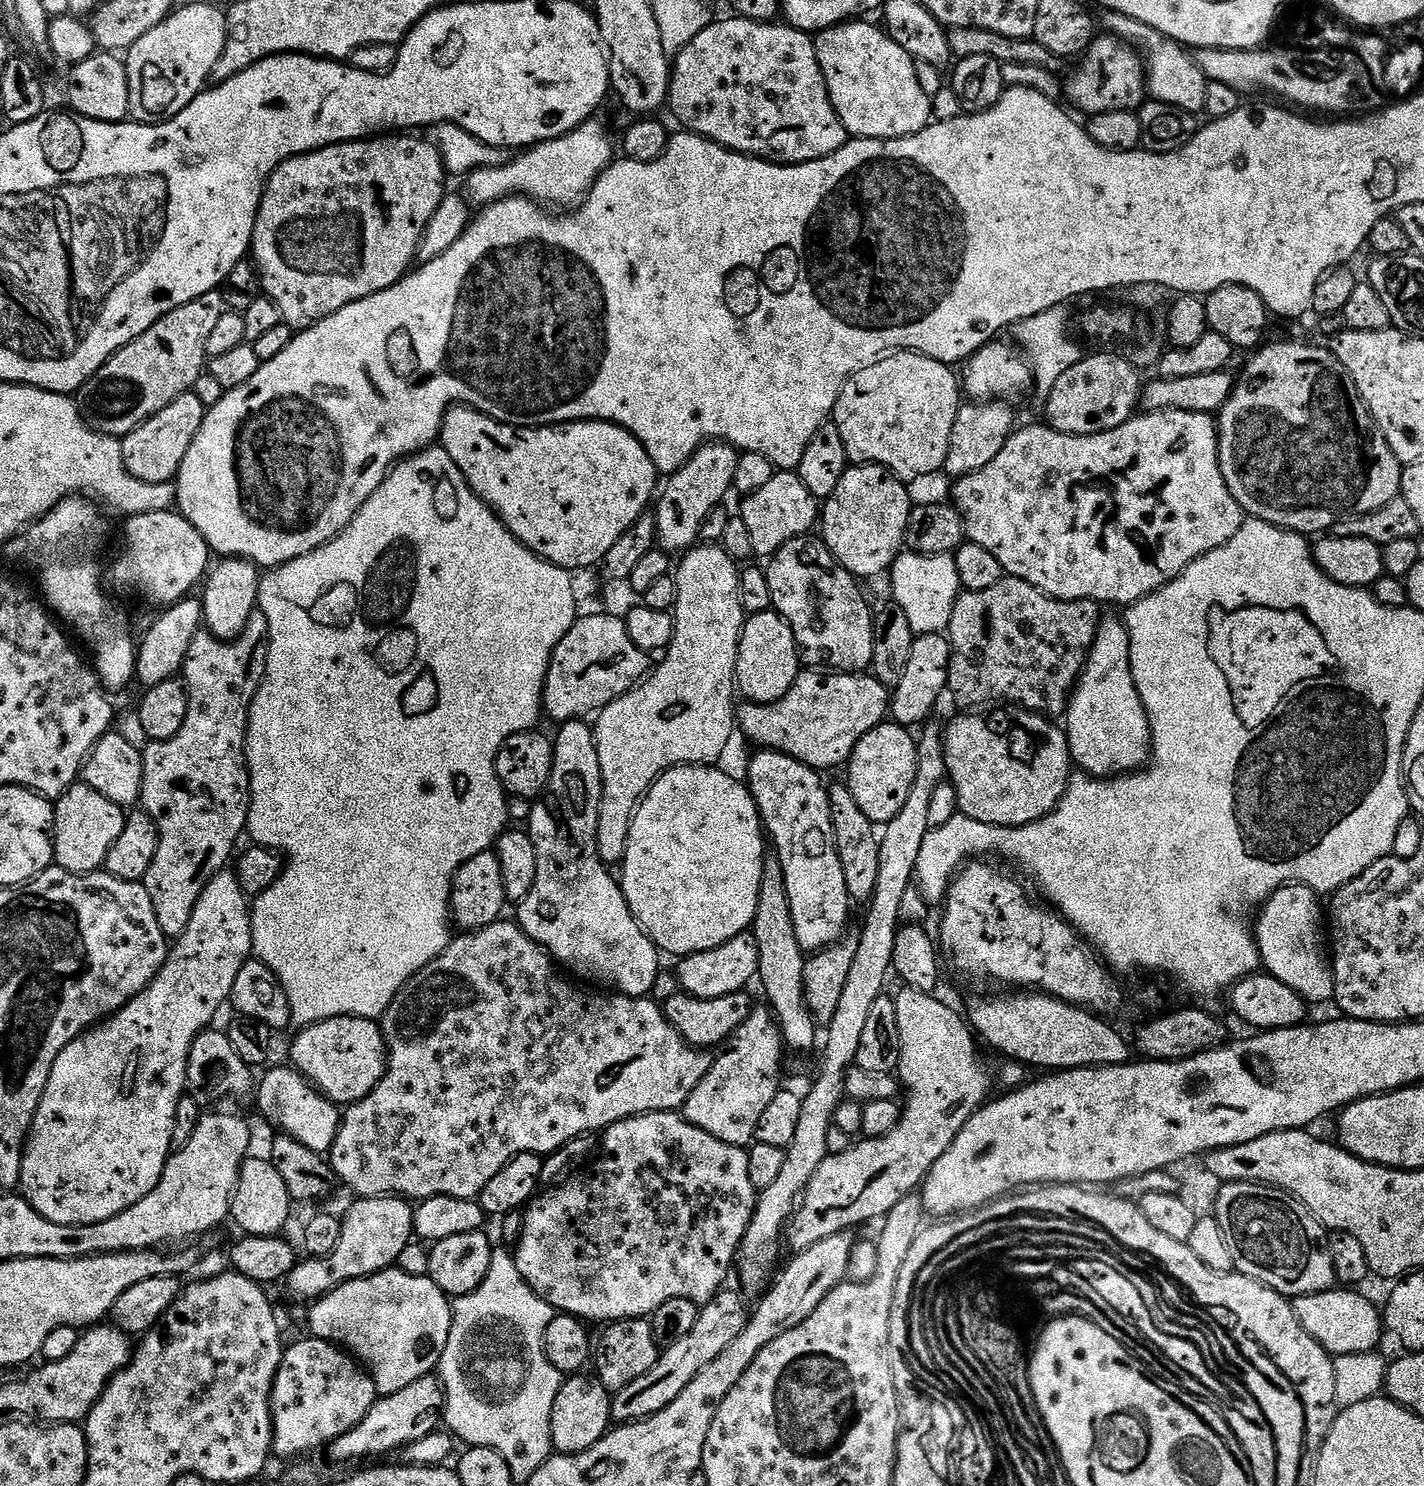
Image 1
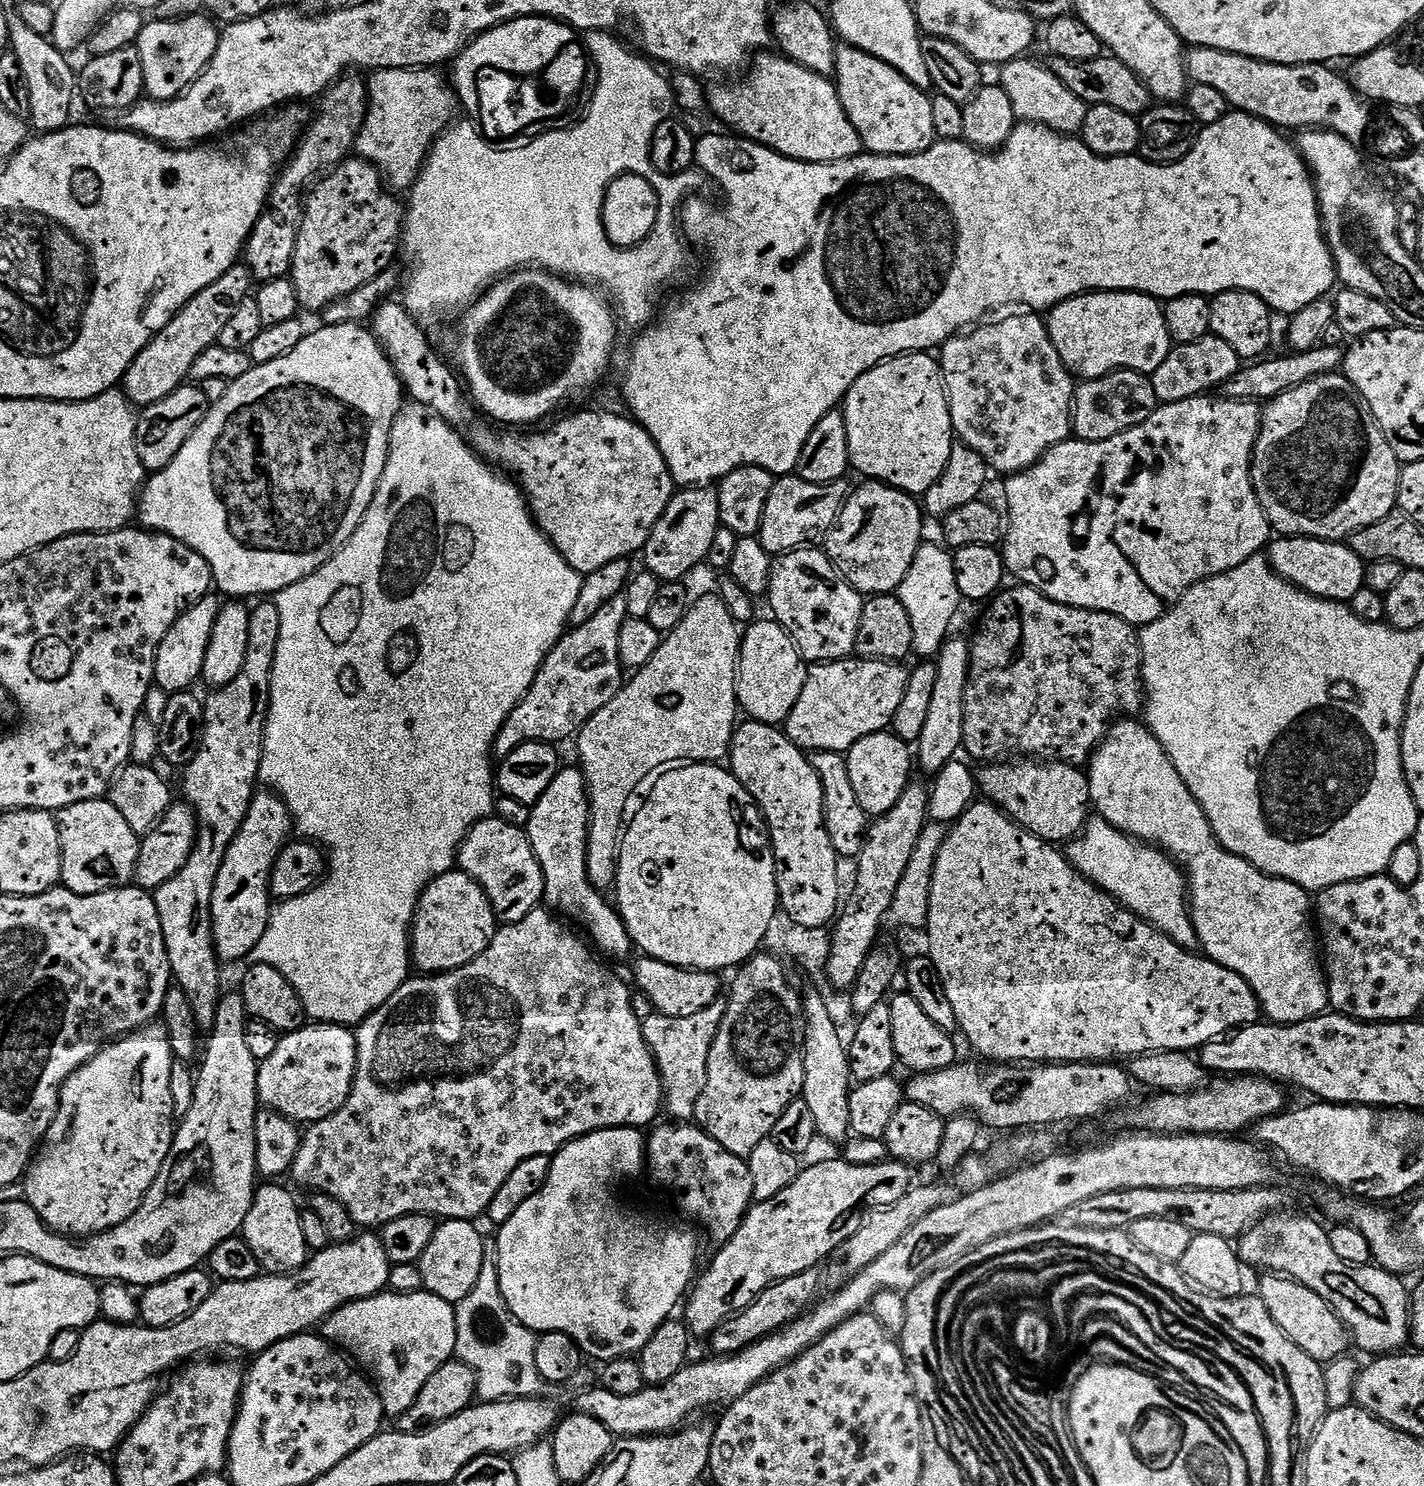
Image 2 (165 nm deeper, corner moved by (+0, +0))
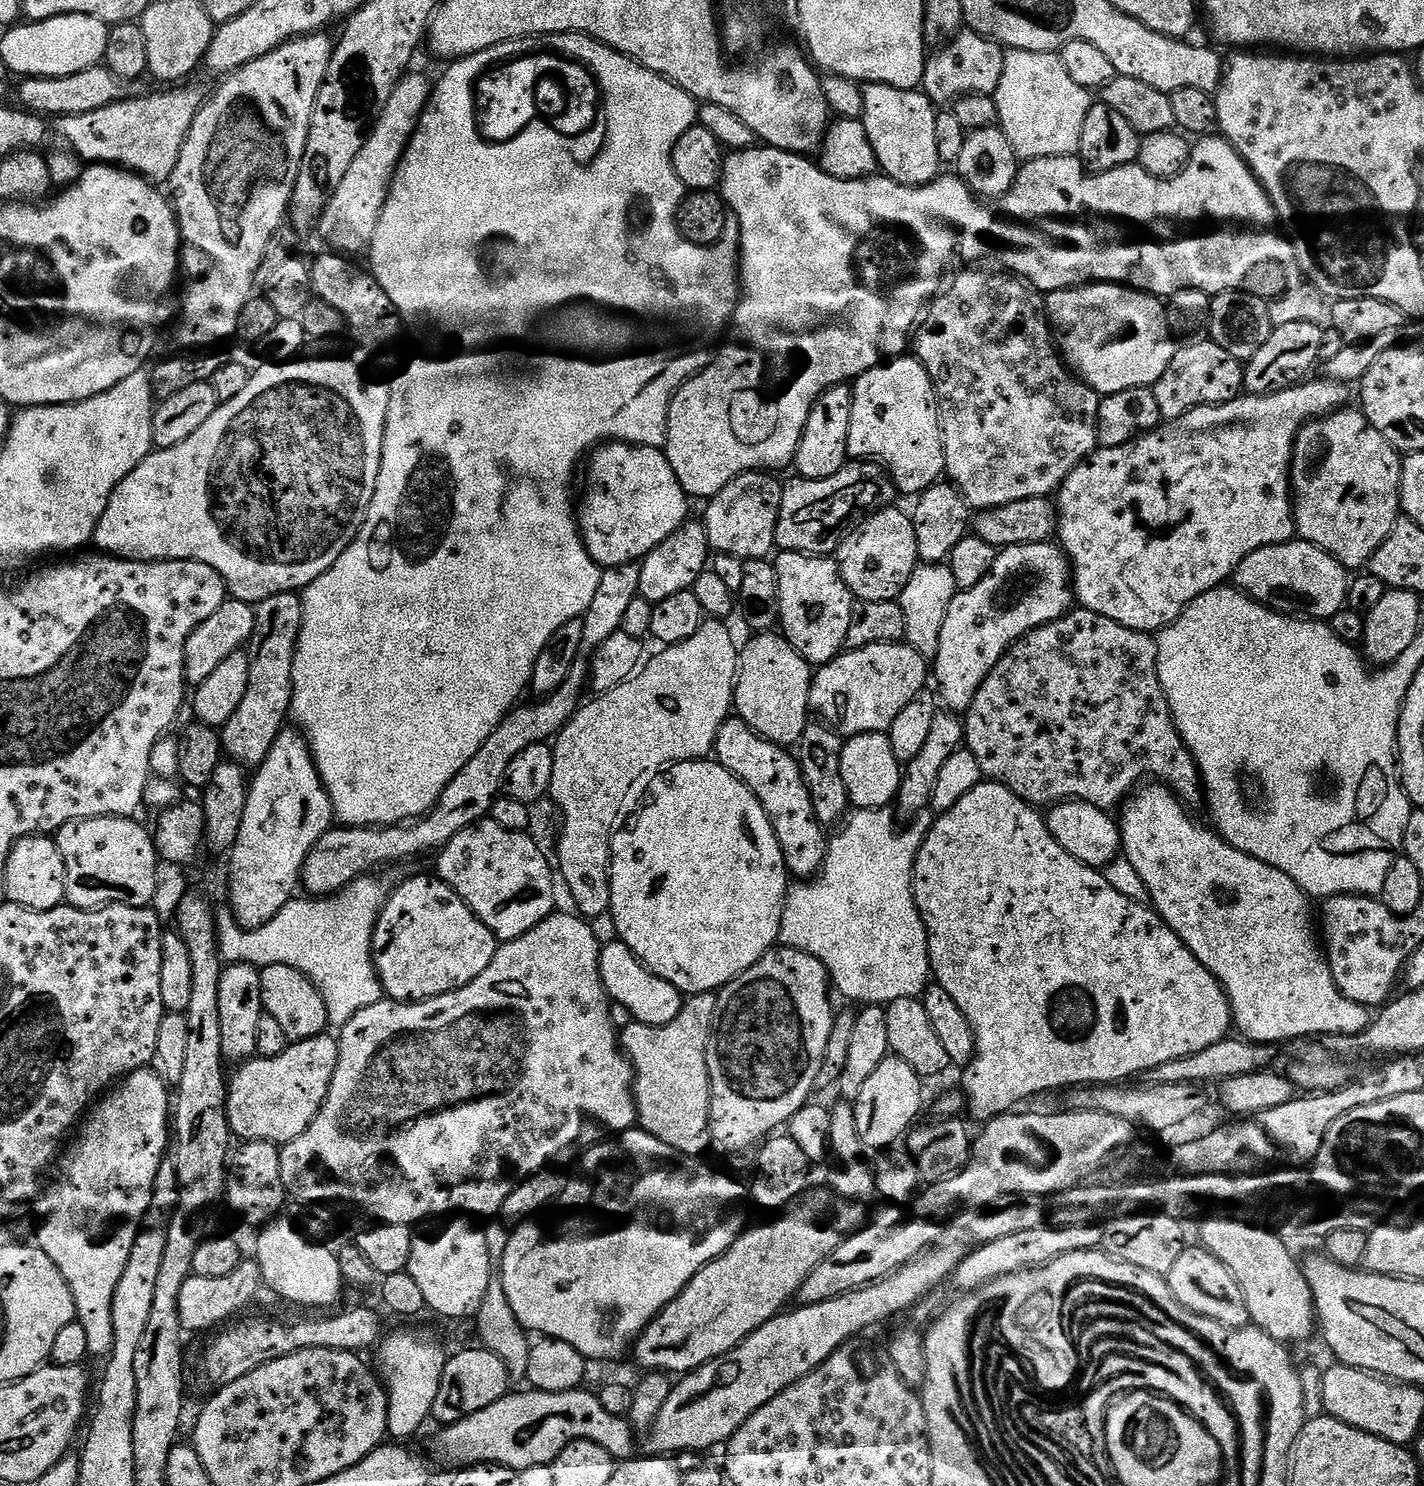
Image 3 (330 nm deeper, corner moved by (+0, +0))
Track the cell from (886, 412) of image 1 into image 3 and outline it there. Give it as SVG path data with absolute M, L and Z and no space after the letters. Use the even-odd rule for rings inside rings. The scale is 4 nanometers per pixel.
M905 354L889 359L862 374L851 385L851 390L849 457L860 462L879 462L903 495L905 492L911 498L919 497L921 492L925 492L945 475L944 447L940 437L940 407L936 404L936 391L930 374L920 365L919 360Z

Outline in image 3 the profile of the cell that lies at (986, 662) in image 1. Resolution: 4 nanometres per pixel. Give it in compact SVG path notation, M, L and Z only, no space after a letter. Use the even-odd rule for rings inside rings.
M1077 607L1067 614L1059 616L1054 622L1050 622L1041 628L1035 628L1027 636L1023 636L1019 642L1012 645L1008 652L990 670L986 682L974 694L974 702L968 707L964 722L964 744L967 751L978 758L978 766L984 771L985 777L991 783L1003 784L1005 788L1022 798L1033 806L1051 806L1062 804L1065 800L1081 800L1090 806L1096 806L1105 810L1119 809L1133 795L1134 790L1139 789L1149 778L1155 778L1159 783L1169 787L1185 805L1192 806L1196 799L1202 796L1202 781L1200 772L1196 768L1188 748L1184 745L1184 739L1180 737L1180 731L1172 717L1172 711L1168 705L1166 694L1162 690L1162 682L1158 678L1158 646L1156 636L1130 630L1102 614L1094 614L1090 610Z

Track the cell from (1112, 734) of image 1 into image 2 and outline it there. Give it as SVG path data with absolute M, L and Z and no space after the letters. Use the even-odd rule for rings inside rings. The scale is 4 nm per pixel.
M1136 718L1117 719L1115 723L1113 723L1108 735L1105 736L1104 741L1101 742L1099 748L1092 753L1091 761L1086 768L1086 775L1088 777L1090 798L1092 799L1092 808L1094 809L1095 815L1101 816L1106 822L1110 822L1110 826L1114 826L1120 832L1124 832L1136 840L1142 840L1146 844L1153 845L1162 852L1167 852L1168 855L1180 865L1181 869L1186 873L1192 925L1196 931L1196 938L1203 955L1207 956L1209 960L1226 966L1226 970L1234 970L1234 974L1246 978L1246 982L1251 986L1254 990L1254 994L1258 998L1261 1013L1263 1013L1271 1023L1297 1024L1298 1022L1309 1020L1315 1016L1325 1015L1330 1008L1328 1002L1328 981L1326 979L1326 969L1322 963L1322 952L1318 947L1318 932L1314 927L1313 897L1307 890L1299 888L1294 882L1283 880L1277 876L1267 876L1265 872L1258 870L1250 862L1238 858L1233 852L1227 852L1226 849L1220 845L1220 840L1212 832L1212 827L1206 818L1206 814L1202 810L1202 806L1196 801L1194 794L1186 786L1182 774L1178 774L1174 762L1168 757L1166 750L1162 746L1162 742L1158 742L1158 738L1152 733L1147 723L1140 721L1139 724L1138 721L1139 719Z

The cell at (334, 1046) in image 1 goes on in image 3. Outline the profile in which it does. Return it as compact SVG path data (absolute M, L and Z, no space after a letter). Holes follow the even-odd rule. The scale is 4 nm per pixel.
M325 1034L289 1043L278 1058L253 1058L241 1063L227 1081L228 1129L233 1137L240 1142L257 1140L277 1146L294 1142L314 1122L318 1110L322 1110L322 1102L326 1102L338 1066L339 1049L339 1039Z

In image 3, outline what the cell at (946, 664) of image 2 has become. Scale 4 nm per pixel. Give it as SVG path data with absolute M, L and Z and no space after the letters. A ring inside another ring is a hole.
M1052 542L1010 546L997 555L994 566L978 586L957 591L950 610L946 610L946 622L942 625L942 638L938 641L938 654L934 661L934 684L938 689L938 700L947 711L967 713L974 702L974 694L986 682L990 670L1006 655L1012 645L1027 636L1035 628L1054 622L1073 607L1072 565L1064 549Z

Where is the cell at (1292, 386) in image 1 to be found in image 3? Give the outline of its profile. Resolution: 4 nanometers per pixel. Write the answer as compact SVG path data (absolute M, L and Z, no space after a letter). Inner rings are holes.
M1345 406L1329 416L1309 420L1304 425L1292 447L1292 513L1296 519L1296 536L1326 550L1344 568L1360 570L1368 560L1390 538L1397 520L1401 519L1400 510L1400 465L1401 453L1396 451L1374 426L1364 417L1363 411Z

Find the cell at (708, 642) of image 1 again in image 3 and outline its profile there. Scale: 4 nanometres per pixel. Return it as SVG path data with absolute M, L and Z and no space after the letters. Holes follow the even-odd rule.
M705 619L704 625L698 630L698 634L694 634L690 638L686 638L686 642L678 642L670 644L659 649L660 653L656 657L649 659L647 663L641 667L635 676L630 677L626 682L622 682L622 686L618 686L614 690L597 695L596 700L592 700L583 705L573 716L572 720L561 730L560 735L555 737L552 753L554 754L554 778L552 779L552 790L550 800L556 803L556 808L560 811L560 816L564 819L564 825L560 828L560 868L558 864L558 876L568 887L568 892L572 895L572 900L576 903L575 911L585 918L593 918L592 916L600 916L609 911L612 907L612 836L616 833L617 828L621 827L629 819L628 813L628 796L632 796L636 792L636 788L640 788L649 778L655 777L661 770L674 765L680 764L684 760L702 760L713 755L716 739L718 738L718 730L722 727L725 720L729 719L730 713L734 708L734 697L736 694L736 674L738 671L738 643L732 637L732 632L728 629L727 623Z

